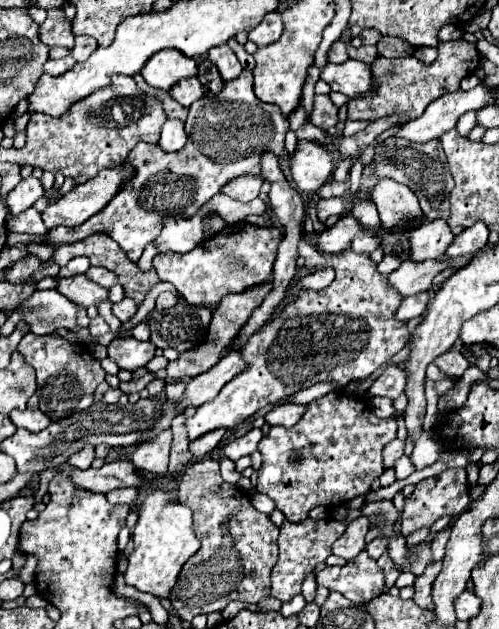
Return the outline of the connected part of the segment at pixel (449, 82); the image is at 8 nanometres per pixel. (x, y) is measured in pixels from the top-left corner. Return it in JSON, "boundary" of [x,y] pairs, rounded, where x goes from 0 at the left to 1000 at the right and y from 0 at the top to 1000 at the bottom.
{"boundary":[[[934,64],[914,67],[882,67],[878,92],[870,102],[854,105],[842,95],[818,92],[758,92],[745,102],[749,130],[762,137],[754,149],[701,159],[697,162],[697,191],[758,191],[770,184],[786,184],[806,178],[806,194],[842,184],[862,162],[882,156],[886,149],[922,143],[922,124],[946,118],[962,105],[962,83],[950,70]]]}

